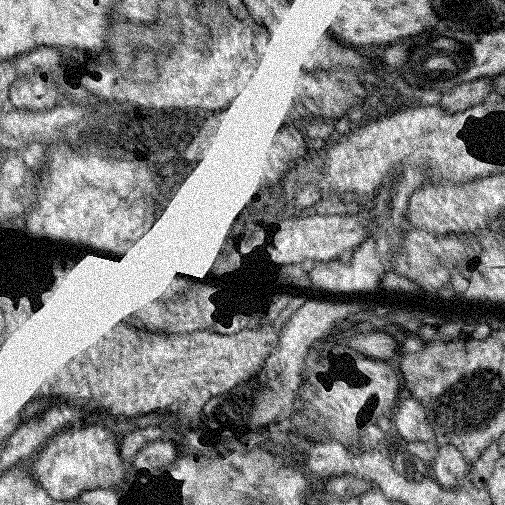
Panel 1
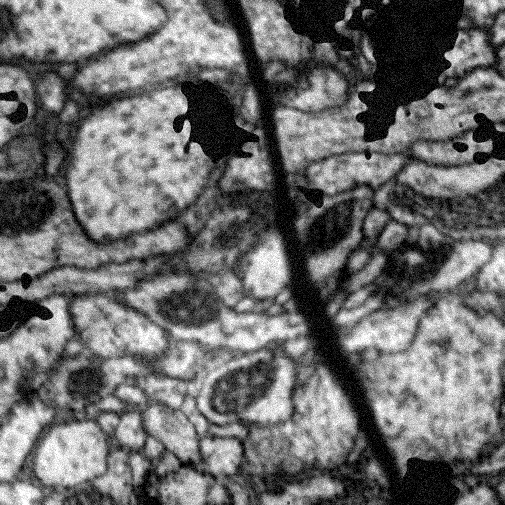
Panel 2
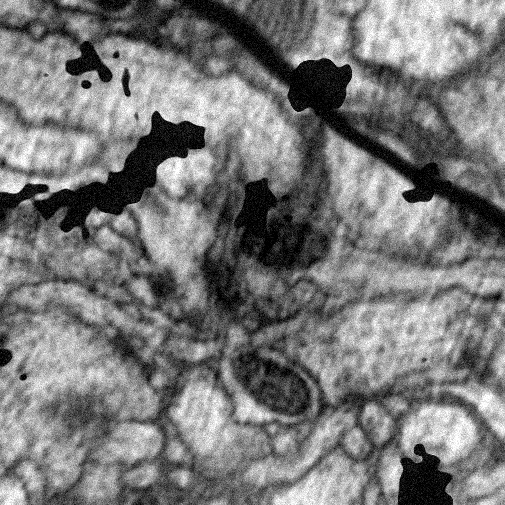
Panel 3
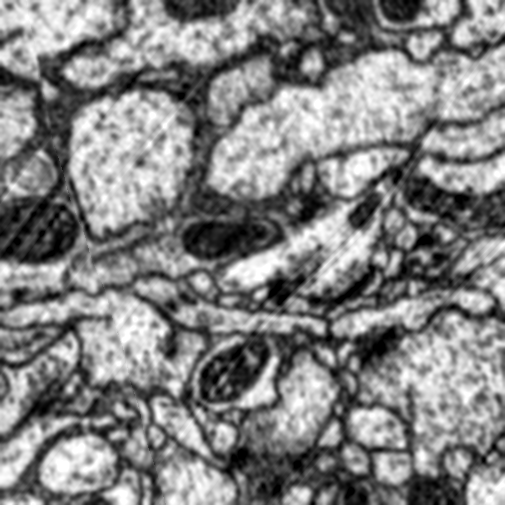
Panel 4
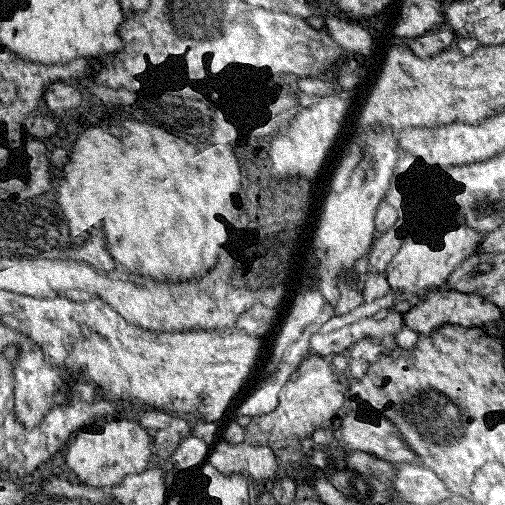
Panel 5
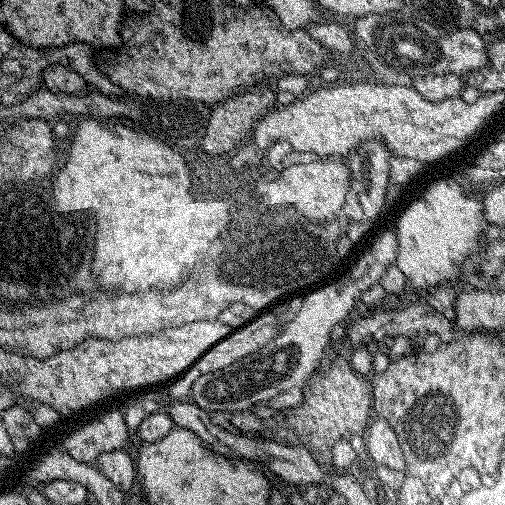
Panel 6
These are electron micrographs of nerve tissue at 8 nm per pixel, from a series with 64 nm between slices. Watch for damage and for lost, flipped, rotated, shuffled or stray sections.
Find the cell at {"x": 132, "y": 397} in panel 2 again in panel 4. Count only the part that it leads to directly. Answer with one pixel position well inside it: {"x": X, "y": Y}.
{"x": 123, "y": 412}

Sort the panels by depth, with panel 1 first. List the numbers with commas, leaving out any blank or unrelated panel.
1, 6, 5, 3, 4, 2

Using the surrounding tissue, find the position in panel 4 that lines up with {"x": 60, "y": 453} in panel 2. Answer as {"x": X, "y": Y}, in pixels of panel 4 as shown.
{"x": 62, "y": 466}

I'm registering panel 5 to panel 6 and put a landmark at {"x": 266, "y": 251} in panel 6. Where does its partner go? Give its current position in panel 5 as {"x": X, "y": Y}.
{"x": 284, "y": 246}

